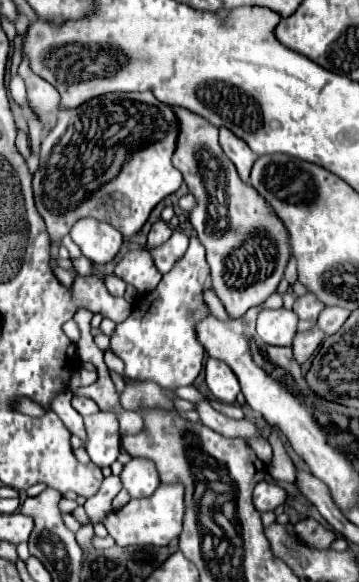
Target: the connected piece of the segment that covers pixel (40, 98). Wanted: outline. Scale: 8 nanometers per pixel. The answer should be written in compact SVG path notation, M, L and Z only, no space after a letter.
M26 63L20 65L18 75L26 83L26 101L28 101L30 109L40 117L42 123L50 123L52 125L54 115L60 109L58 91L48 81L44 81L38 75L34 75Z

